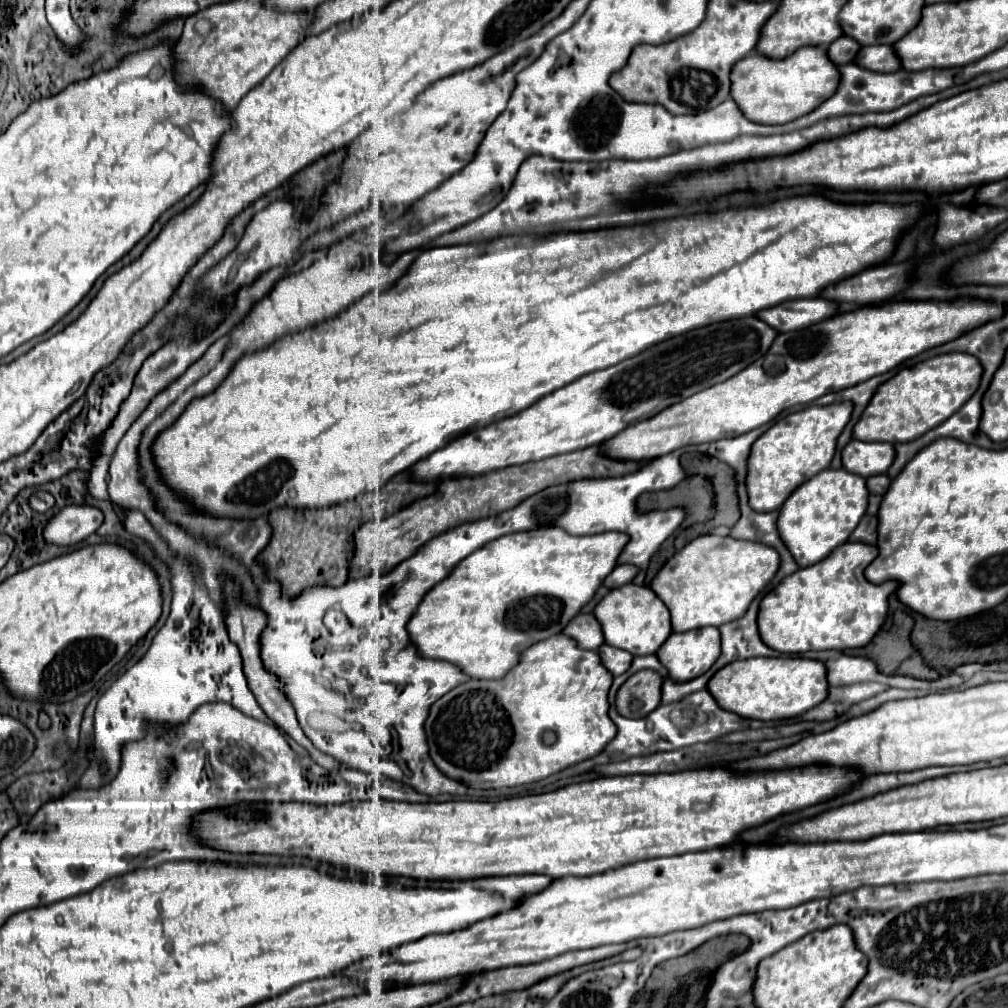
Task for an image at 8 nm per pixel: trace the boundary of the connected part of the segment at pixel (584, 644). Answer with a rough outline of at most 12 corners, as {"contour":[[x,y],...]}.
{"contour":[[578,614],[564,634],[584,650],[604,642],[594,614]]}

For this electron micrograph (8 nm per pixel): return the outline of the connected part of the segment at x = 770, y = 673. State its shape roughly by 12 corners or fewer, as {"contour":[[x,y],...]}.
{"contour":[[746,658],[718,670],[710,694],[752,720],[822,704],[826,666]]}

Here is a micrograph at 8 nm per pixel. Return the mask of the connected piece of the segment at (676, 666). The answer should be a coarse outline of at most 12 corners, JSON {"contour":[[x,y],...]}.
{"contour":[[718,628],[670,634],[656,652],[674,682],[720,656]]}

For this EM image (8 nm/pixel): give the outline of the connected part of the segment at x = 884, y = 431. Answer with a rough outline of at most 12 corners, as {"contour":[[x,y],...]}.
{"contour":[[964,352],[902,368],[854,438],[910,442],[958,412],[982,366]]}

